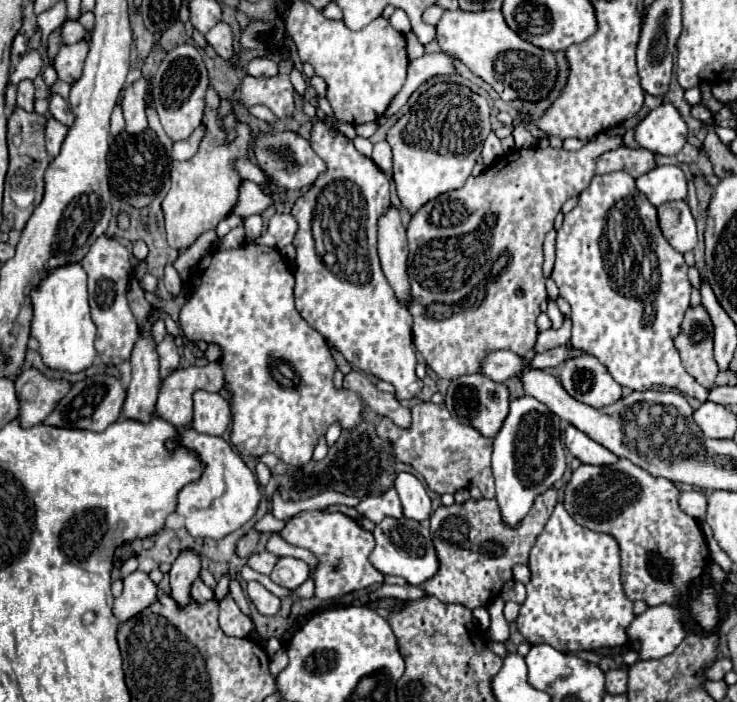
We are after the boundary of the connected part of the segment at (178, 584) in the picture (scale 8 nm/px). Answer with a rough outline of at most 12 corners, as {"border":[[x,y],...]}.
{"border":[[185,548],[171,566],[171,596],[189,602],[201,558]]}

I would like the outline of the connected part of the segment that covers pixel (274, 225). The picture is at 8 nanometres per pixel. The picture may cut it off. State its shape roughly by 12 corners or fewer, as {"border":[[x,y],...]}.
{"border":[[277,212],[269,220],[269,230],[257,242],[281,250],[291,244],[297,222],[291,214]]}

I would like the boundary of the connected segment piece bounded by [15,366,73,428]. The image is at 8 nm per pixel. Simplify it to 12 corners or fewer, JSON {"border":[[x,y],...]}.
{"border":[[35,366],[15,380],[21,426],[41,424],[71,390]]}

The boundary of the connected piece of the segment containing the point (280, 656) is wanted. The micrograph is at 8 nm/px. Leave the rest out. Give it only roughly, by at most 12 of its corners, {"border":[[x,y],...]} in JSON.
{"border":[[281,648],[271,656],[269,672],[279,676],[287,666],[287,652]]}

